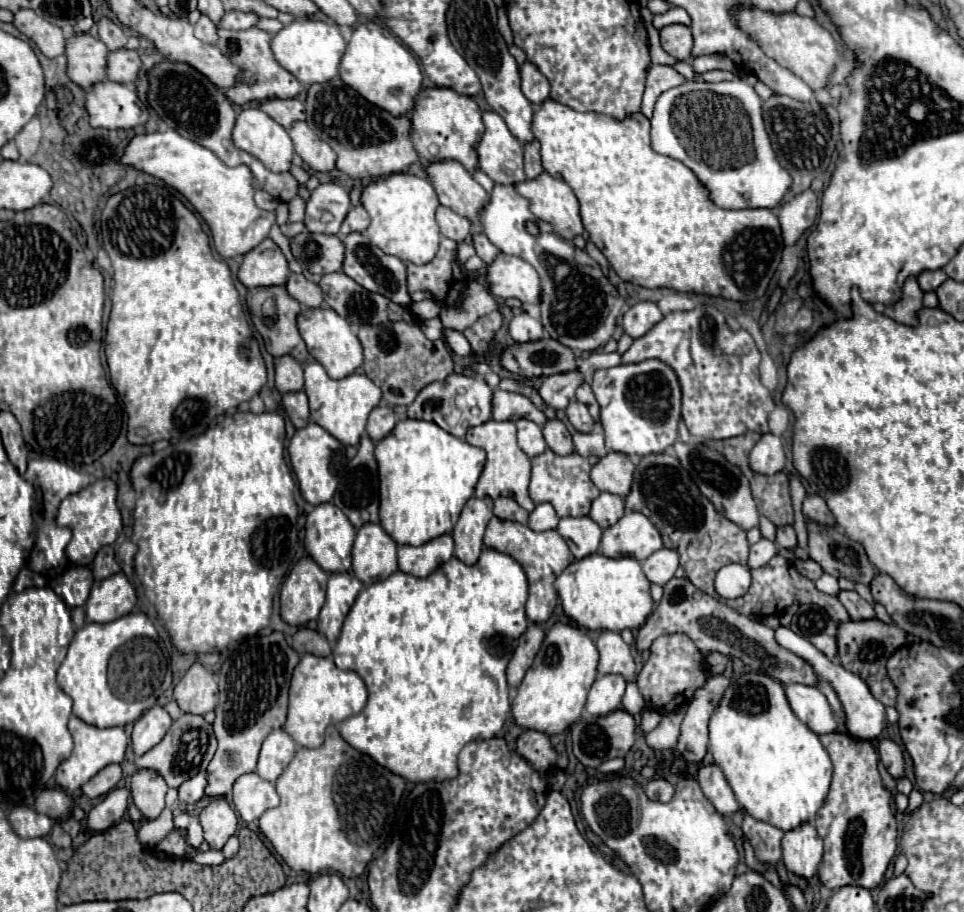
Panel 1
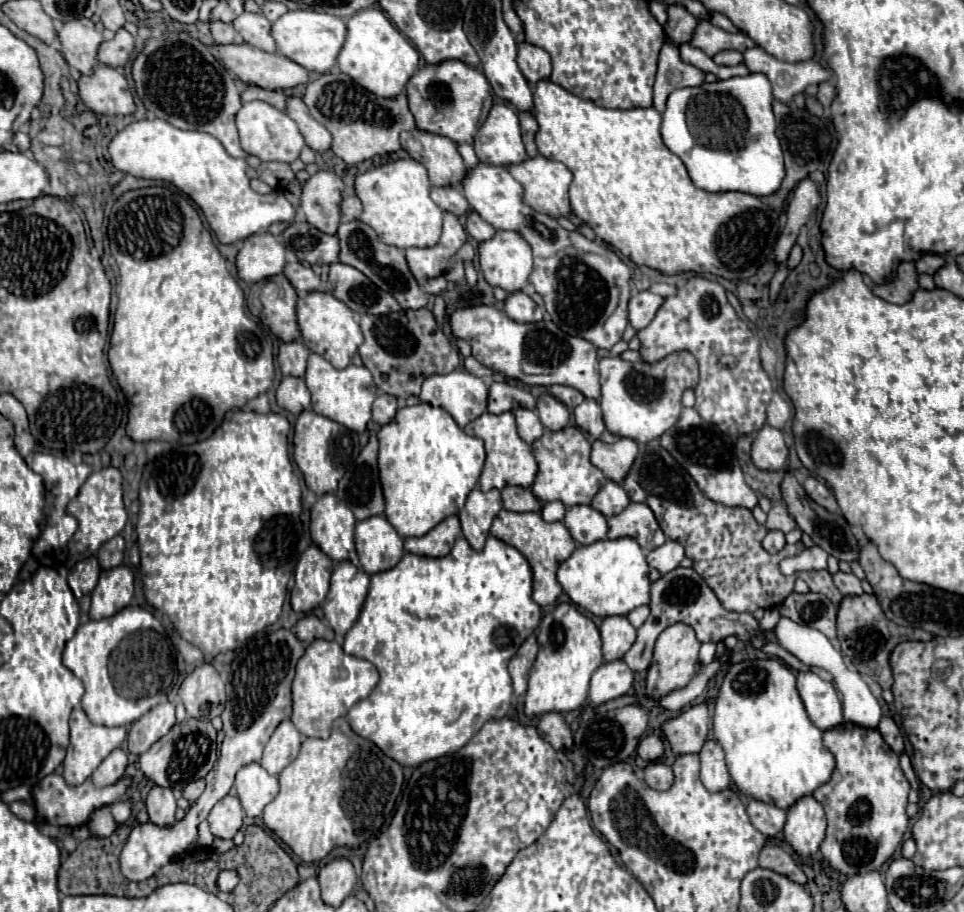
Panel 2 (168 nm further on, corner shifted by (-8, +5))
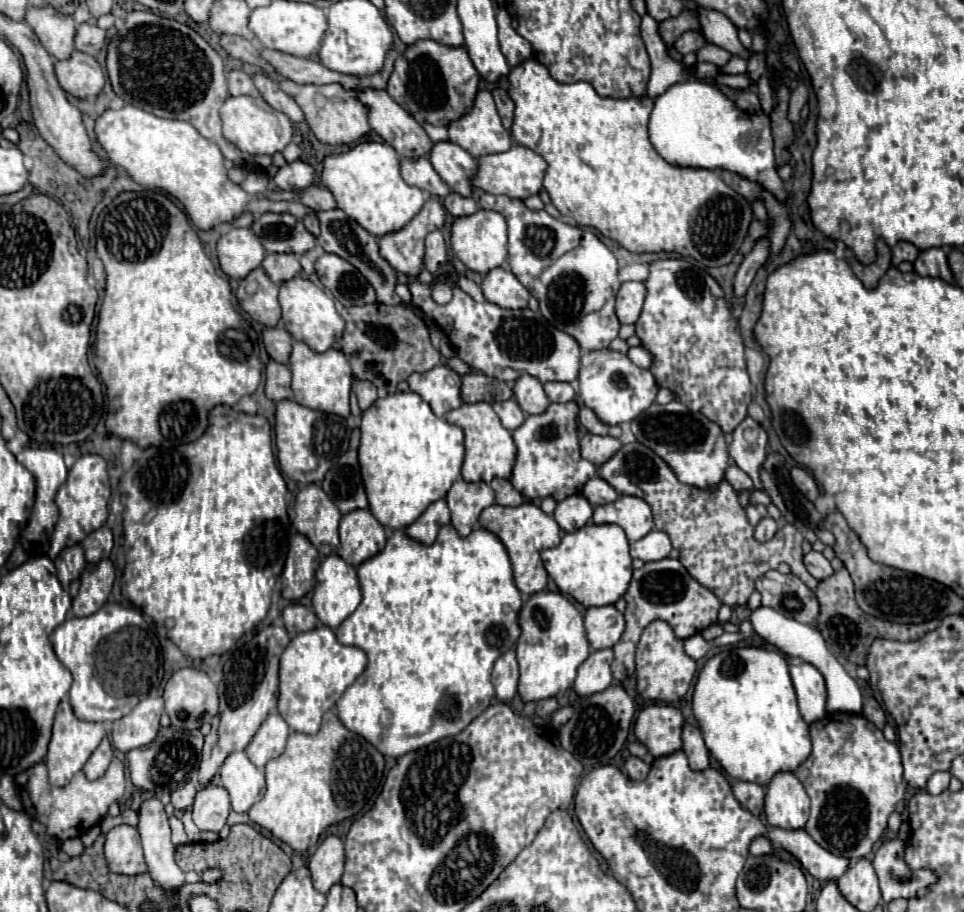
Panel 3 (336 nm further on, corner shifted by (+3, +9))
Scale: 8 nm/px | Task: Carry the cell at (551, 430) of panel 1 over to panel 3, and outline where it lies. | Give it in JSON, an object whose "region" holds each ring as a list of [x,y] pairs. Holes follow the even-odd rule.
{"region":[[[522,374],[516,380],[514,398],[516,398],[518,406],[526,414],[532,414],[532,416],[542,414],[542,410],[546,410],[546,406],[550,406],[550,400],[546,398],[546,392],[544,392],[542,384],[530,374]]]}

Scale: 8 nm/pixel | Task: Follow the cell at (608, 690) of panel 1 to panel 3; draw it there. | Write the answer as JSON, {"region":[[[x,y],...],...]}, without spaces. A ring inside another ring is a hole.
{"region":[[[596,650],[592,652],[582,666],[578,668],[578,676],[574,680],[574,690],[580,696],[590,696],[606,690],[612,684],[612,650]]]}

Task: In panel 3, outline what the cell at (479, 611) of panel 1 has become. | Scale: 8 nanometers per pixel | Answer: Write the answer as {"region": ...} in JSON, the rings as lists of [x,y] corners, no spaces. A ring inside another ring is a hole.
{"region":[[[446,524],[440,528],[438,538],[432,546],[420,544],[412,538],[408,538],[404,532],[394,532],[388,538],[386,548],[376,554],[374,558],[362,562],[358,566],[358,580],[362,576],[360,588],[364,592],[364,598],[360,602],[360,606],[356,608],[354,614],[350,614],[342,626],[338,626],[336,630],[336,638],[338,642],[342,642],[344,646],[358,646],[366,652],[368,656],[368,666],[364,670],[362,676],[356,678],[356,682],[352,686],[346,688],[346,692],[342,694],[342,698],[336,702],[336,710],[338,710],[338,718],[342,720],[342,724],[348,730],[354,730],[356,734],[362,734],[374,748],[378,748],[384,756],[392,756],[392,758],[400,758],[402,754],[420,750],[428,744],[434,744],[446,736],[456,736],[460,734],[478,714],[482,714],[494,700],[494,686],[490,680],[492,674],[492,666],[496,662],[496,658],[504,652],[516,646],[516,640],[520,636],[520,626],[518,626],[518,614],[522,608],[522,594],[514,584],[514,574],[512,574],[512,564],[508,558],[508,552],[504,548],[504,544],[498,540],[498,536],[494,536],[492,532],[484,530],[484,528],[476,528],[472,530],[470,536],[462,538],[458,536],[458,532]]]}

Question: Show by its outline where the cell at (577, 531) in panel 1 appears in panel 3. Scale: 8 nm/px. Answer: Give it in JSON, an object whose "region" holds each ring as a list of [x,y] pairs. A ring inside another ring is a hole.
{"region":[[[574,494],[558,502],[554,510],[554,518],[564,532],[574,532],[592,520],[592,506],[582,494]]]}

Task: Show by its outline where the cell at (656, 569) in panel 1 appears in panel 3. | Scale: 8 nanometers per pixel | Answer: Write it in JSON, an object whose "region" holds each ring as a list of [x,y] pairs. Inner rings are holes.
{"region":[[[652,530],[642,540],[630,544],[630,556],[640,558],[644,562],[662,560],[662,558],[666,558],[670,554],[670,550],[672,550],[670,538],[664,532],[658,532],[658,530]]]}

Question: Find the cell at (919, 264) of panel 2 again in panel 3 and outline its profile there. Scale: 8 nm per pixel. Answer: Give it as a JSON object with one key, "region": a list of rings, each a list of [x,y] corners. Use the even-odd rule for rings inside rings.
{"region":[[[898,242],[894,248],[892,248],[892,264],[898,266],[900,262],[914,262],[918,258],[918,248],[910,242]]]}

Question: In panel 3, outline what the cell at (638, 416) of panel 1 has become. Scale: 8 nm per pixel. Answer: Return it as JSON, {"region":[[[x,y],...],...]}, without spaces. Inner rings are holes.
{"region":[[[608,348],[592,350],[582,356],[578,382],[580,382],[580,402],[590,410],[594,410],[594,414],[610,426],[632,422],[634,418],[638,418],[638,414],[642,414],[642,410],[648,410],[656,402],[658,394],[658,384],[650,370],[638,368],[628,360],[626,354]]]}

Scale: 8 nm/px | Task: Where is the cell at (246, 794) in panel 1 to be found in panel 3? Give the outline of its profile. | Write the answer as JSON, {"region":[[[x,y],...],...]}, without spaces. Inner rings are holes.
{"region":[[[246,752],[230,754],[222,764],[220,776],[230,794],[234,812],[248,812],[262,798],[264,772],[248,760]]]}

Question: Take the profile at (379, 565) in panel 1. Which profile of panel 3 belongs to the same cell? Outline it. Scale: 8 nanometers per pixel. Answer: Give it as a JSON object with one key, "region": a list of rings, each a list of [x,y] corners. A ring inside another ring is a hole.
{"region":[[[352,510],[340,520],[340,548],[342,560],[360,566],[366,558],[380,554],[386,546],[386,530],[372,516],[370,510]]]}

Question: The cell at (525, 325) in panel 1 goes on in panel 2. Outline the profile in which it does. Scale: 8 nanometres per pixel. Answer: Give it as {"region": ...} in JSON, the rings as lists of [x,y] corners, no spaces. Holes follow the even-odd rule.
{"region":[[[513,292],[505,298],[503,310],[509,318],[515,322],[539,322],[543,318],[541,308],[525,294],[525,292]]]}

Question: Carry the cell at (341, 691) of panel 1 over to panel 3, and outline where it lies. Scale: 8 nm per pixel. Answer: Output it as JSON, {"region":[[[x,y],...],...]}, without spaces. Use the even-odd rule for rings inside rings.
{"region":[[[316,626],[306,634],[298,634],[280,658],[280,698],[278,712],[288,722],[290,730],[316,734],[320,730],[322,714],[330,710],[344,690],[364,672],[366,654],[354,646],[338,644],[328,626]]]}

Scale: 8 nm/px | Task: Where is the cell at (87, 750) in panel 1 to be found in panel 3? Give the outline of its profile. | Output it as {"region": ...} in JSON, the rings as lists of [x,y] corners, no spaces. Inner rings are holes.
{"region":[[[68,696],[62,698],[58,712],[56,712],[56,720],[54,720],[54,728],[52,728],[52,740],[48,746],[48,754],[46,754],[46,766],[48,766],[48,778],[54,786],[64,786],[76,772],[82,770],[82,766],[86,764],[86,760],[90,758],[90,754],[98,748],[98,744],[102,742],[102,738],[106,736],[106,726],[100,722],[84,722],[78,720],[70,708]]]}

